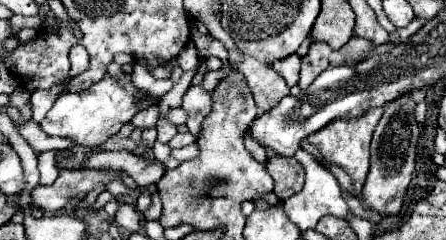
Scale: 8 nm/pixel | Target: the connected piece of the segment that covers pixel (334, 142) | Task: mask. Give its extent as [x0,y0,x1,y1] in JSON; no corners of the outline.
[307,108,383,196]

